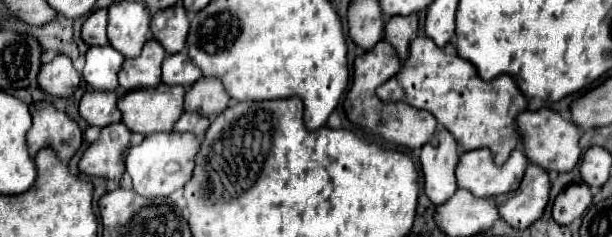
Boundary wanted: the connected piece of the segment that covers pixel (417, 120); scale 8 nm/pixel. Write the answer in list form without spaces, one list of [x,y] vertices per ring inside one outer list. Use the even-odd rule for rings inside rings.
[[[385,40],[377,42],[377,46],[373,50],[355,58],[353,82],[345,96],[345,112],[347,112],[347,118],[351,120],[351,124],[359,126],[365,134],[381,136],[387,142],[393,142],[397,146],[407,146],[413,150],[413,148],[421,148],[425,142],[429,142],[429,138],[435,132],[437,120],[433,118],[433,114],[429,114],[425,110],[417,110],[413,106],[403,106],[403,104],[385,104],[377,98],[375,88],[379,84],[387,82],[391,76],[395,76],[399,72],[399,68],[401,68],[401,62],[399,62],[393,46]]]

